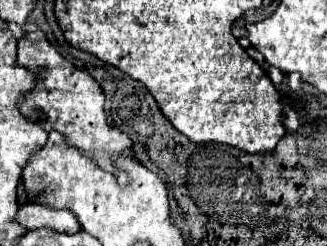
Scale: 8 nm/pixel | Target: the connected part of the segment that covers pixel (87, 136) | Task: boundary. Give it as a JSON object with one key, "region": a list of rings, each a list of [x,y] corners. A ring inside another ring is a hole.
{"region":[[[39,29],[25,33],[19,39],[19,65],[29,69],[31,73],[35,73],[35,69],[43,69],[43,75],[45,75],[45,81],[37,81],[35,93],[27,93],[27,99],[21,105],[23,115],[27,115],[31,121],[43,125],[43,129],[47,129],[47,131],[63,133],[67,137],[69,145],[91,155],[97,161],[97,165],[101,165],[105,171],[111,171],[111,173],[115,173],[115,177],[119,177],[119,185],[125,185],[127,173],[117,171],[115,165],[111,163],[111,157],[113,155],[129,155],[135,159],[133,141],[129,135],[125,135],[123,131],[119,131],[107,123],[105,109],[103,109],[105,93],[97,85],[97,81],[89,73],[77,69],[65,57],[61,57],[55,51],[55,47],[47,41],[45,33]]]}

